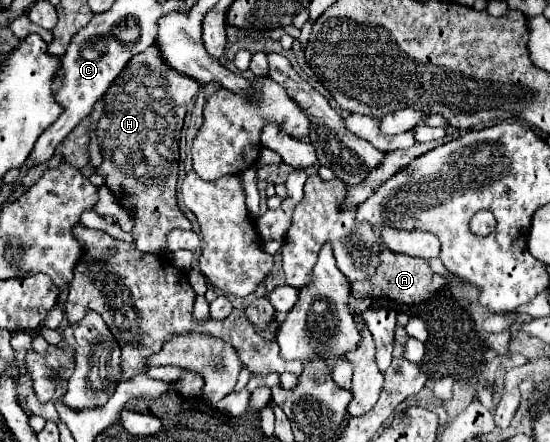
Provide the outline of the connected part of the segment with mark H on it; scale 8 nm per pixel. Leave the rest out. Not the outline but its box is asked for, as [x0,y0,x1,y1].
[97,45,199,255]

